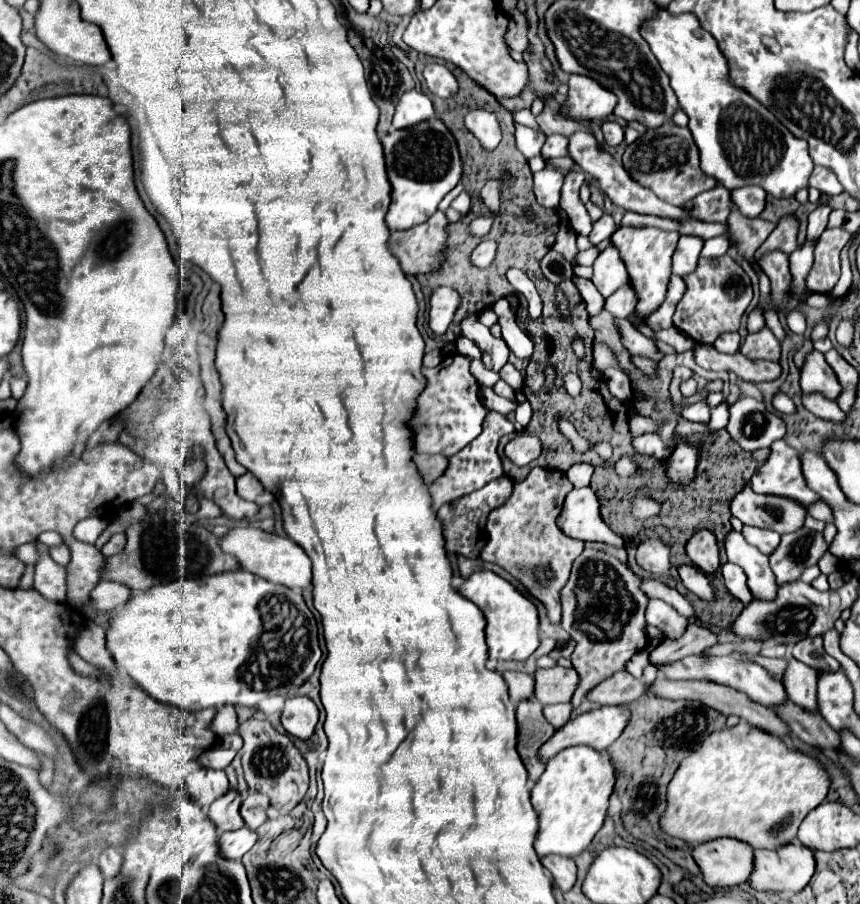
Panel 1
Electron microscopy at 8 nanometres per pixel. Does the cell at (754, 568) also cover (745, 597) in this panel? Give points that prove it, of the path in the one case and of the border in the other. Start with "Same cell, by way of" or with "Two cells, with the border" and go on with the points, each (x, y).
Two cells, with the border (729, 561), (733, 564), (736, 564), (737, 566), (740, 566), (745, 571), (747, 577), (746, 583), (749, 587), (749, 590), (751, 591), (752, 599)

